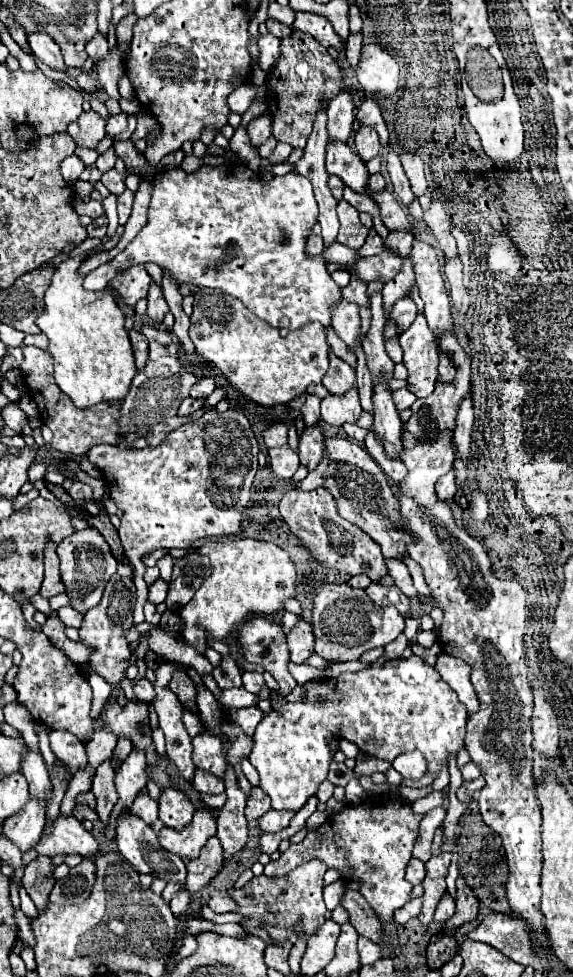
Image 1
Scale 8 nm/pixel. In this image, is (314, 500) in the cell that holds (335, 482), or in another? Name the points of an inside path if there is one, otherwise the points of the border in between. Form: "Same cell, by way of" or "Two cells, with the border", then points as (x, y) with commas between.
Two cells, with the border (296, 490), (309, 492), (314, 491), (317, 487), (326, 487), (336, 499), (337, 509), (341, 517), (363, 529), (381, 548)

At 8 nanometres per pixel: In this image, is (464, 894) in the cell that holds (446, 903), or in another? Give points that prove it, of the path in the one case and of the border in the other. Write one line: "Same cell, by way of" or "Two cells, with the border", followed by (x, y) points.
Two cells, with the border (444, 924), (447, 921), (449, 921), (449, 919), (453, 917), (453, 915), (455, 914), (455, 899)

